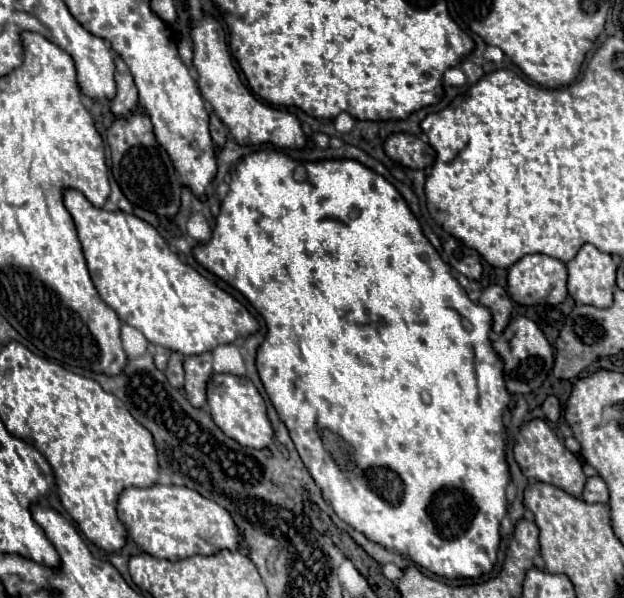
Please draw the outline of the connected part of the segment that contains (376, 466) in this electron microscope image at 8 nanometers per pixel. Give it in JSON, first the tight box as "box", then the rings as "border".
{"box":[194,149,510,579],"border":[[[276,149],[246,155],[232,171],[230,191],[220,205],[212,237],[194,247],[194,259],[210,273],[238,289],[266,321],[266,337],[256,353],[256,367],[264,389],[322,495],[330,501],[336,515],[370,541],[396,549],[416,565],[434,575],[460,579],[480,577],[496,563],[500,545],[500,519],[506,515],[506,485],[510,481],[502,441],[502,409],[510,395],[504,387],[502,359],[494,353],[488,333],[492,315],[486,307],[468,299],[452,269],[424,237],[418,219],[408,209],[402,195],[382,175],[374,173],[356,159],[296,161]]]}

